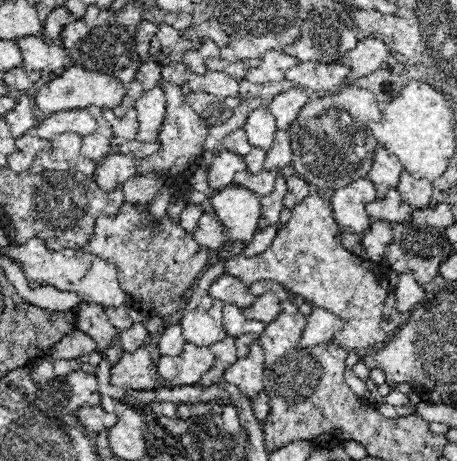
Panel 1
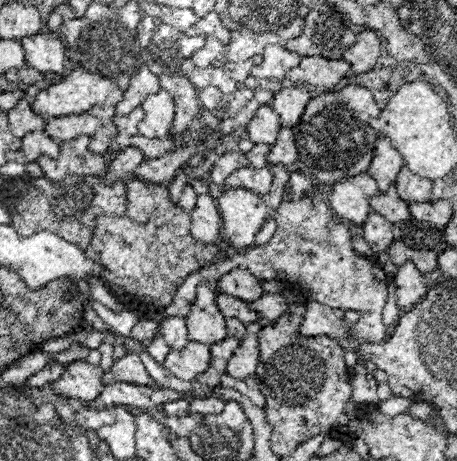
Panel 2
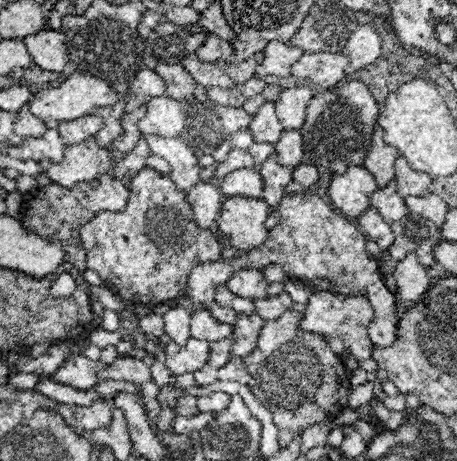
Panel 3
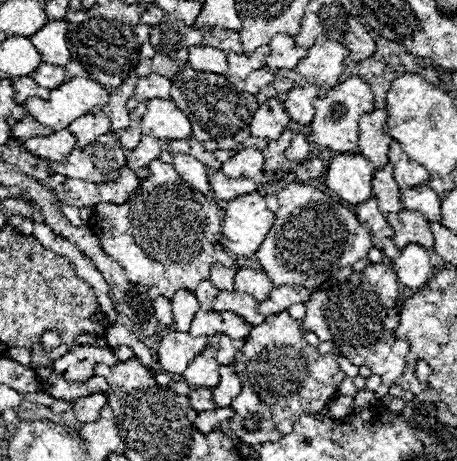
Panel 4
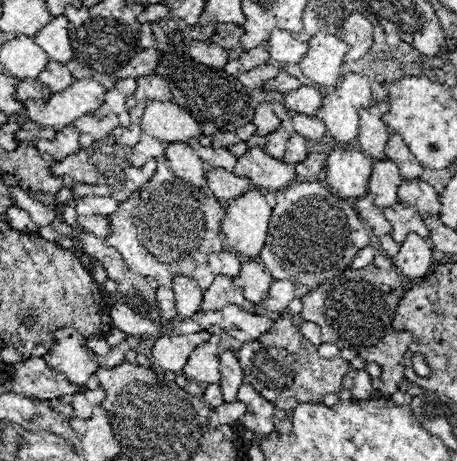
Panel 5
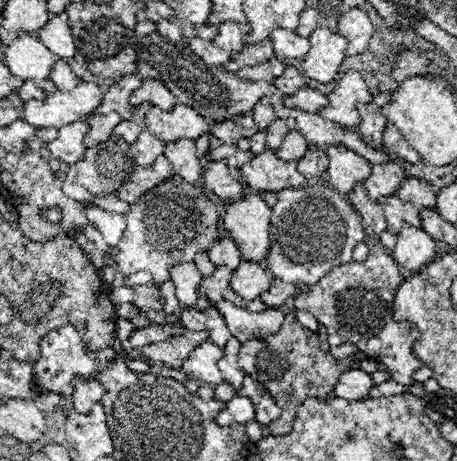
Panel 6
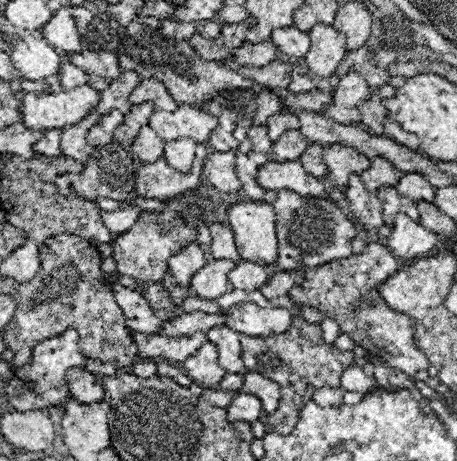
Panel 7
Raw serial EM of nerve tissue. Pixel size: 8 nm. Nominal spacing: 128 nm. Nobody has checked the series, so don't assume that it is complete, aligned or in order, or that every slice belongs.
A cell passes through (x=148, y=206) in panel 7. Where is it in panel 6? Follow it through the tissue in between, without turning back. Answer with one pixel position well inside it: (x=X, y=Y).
(x=111, y=204)

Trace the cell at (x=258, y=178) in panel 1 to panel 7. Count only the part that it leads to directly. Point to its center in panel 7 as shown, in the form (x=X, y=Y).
(x=220, y=167)

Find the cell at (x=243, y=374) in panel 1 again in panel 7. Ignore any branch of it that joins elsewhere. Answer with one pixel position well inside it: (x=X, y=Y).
(x=212, y=281)

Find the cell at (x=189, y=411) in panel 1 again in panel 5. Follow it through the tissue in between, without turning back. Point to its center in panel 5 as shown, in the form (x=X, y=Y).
(x=233, y=377)

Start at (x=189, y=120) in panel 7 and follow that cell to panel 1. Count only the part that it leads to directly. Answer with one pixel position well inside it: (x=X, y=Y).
(x=152, y=106)

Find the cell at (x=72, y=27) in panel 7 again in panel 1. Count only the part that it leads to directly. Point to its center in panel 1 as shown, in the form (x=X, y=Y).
(x=37, y=56)

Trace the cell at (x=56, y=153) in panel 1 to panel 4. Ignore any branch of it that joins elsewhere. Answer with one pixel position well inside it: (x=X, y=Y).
(x=99, y=163)

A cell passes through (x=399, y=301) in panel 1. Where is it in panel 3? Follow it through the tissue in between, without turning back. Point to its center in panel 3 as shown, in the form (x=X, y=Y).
(x=413, y=283)

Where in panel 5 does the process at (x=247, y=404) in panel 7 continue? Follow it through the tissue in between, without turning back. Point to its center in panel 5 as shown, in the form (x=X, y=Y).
(x=230, y=414)

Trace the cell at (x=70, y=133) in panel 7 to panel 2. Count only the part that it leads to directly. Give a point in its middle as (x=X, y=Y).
(x=37, y=144)

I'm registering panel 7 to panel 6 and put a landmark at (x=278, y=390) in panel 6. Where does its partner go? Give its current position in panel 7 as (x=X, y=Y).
(x=278, y=390)

